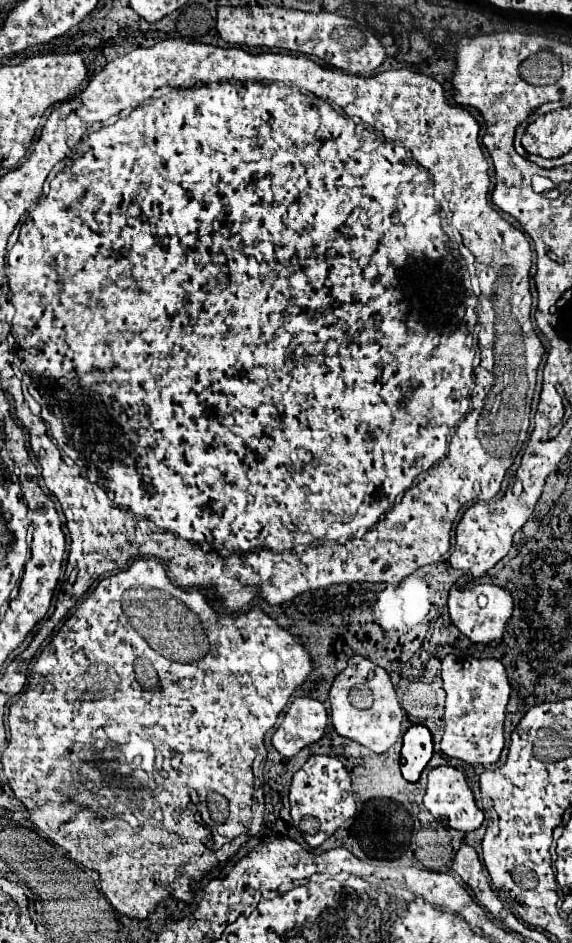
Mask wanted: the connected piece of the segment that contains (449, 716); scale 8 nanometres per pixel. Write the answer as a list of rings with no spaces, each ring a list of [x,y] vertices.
[[[449,654],[443,659],[443,687],[447,691],[447,701],[441,751],[469,765],[495,765],[505,745],[505,705],[511,691],[501,661]]]

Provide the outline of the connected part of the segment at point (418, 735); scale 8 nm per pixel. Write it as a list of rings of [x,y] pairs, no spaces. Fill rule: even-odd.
[[[423,725],[409,727],[407,733],[403,735],[403,749],[401,749],[401,757],[407,761],[401,767],[403,777],[415,783],[421,777],[423,769],[427,767],[431,755],[433,755],[433,741],[429,729]]]

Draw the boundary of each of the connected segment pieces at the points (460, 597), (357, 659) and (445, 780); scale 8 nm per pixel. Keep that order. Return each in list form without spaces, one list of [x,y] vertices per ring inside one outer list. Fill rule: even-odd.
[[[461,577],[449,591],[447,607],[449,607],[449,617],[453,625],[463,635],[467,635],[473,643],[489,643],[503,637],[503,629],[513,611],[513,597],[497,585],[477,585],[477,583],[471,583],[467,577]],[[479,599],[487,599],[487,605],[481,607]]]
[[[361,655],[351,657],[347,669],[335,677],[329,691],[329,703],[335,731],[361,743],[373,753],[385,753],[401,735],[403,709],[395,695],[393,683],[385,669]]]
[[[441,765],[441,767],[435,767],[429,771],[429,785],[427,785],[427,793],[425,793],[423,803],[429,809],[429,813],[449,829],[467,833],[467,831],[479,829],[483,823],[483,813],[477,807],[473,791],[469,789],[463,773],[449,767],[449,765]]]

